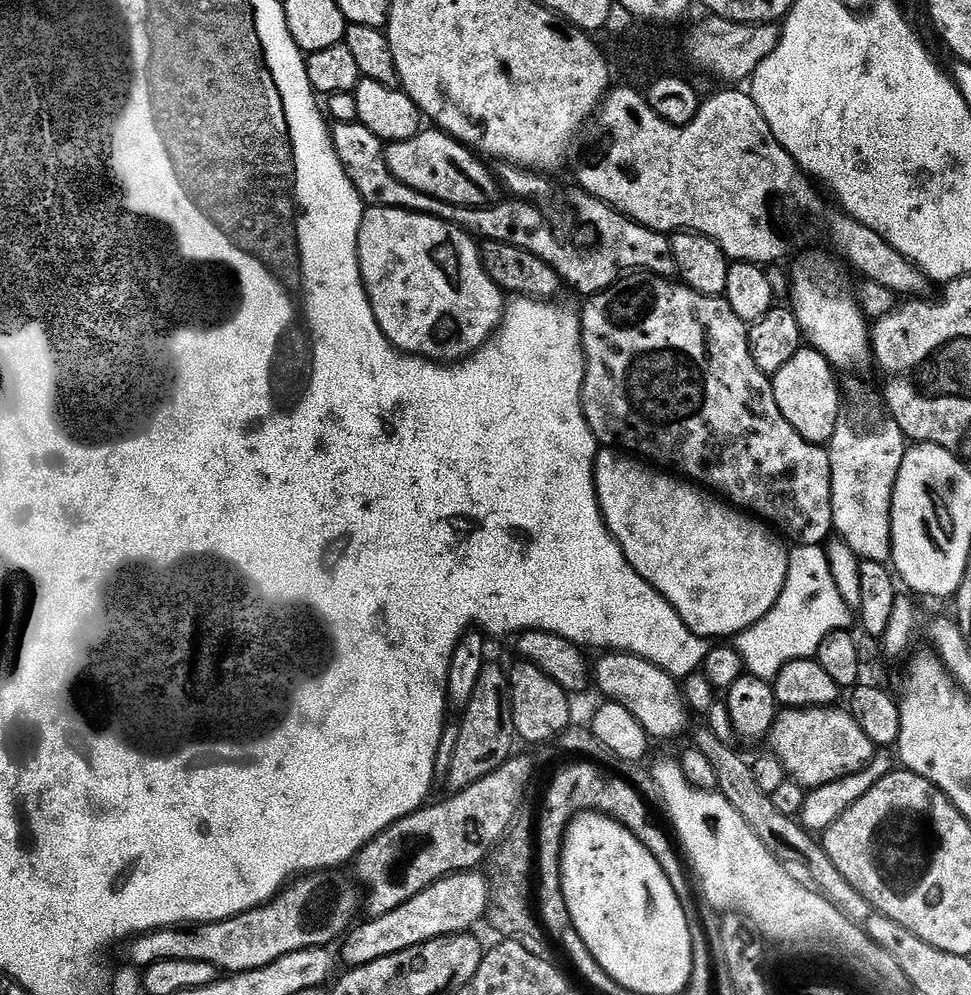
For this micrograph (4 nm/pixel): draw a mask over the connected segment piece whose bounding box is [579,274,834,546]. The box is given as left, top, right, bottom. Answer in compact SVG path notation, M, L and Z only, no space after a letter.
M632 274L627 278L617 280L612 287L605 288L603 292L589 295L585 300L588 301L584 304L584 316L579 317L584 341L585 362L584 389L580 395L580 402L584 405L586 422L601 445L615 446L617 449L625 448L625 450L620 450L628 454L635 454L661 469L671 470L705 489L719 494L727 503L737 509L767 522L773 529L783 533L785 537L788 535L790 539L796 540L792 542L797 545L820 546L833 535L831 455L827 451L824 453L825 449L821 445L811 444L808 440L804 440L790 426L790 422L786 422L782 410L778 410L778 402L774 398L769 373L758 370L758 366L750 354L749 325L745 324L742 318L738 318L738 314L734 314L728 299L724 296L703 296L688 287L687 284L673 282L668 278L649 278L644 274Z

